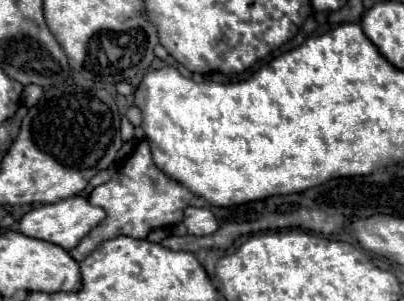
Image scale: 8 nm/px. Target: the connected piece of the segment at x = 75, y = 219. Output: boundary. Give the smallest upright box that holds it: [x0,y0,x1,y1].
[19,196,105,250]

